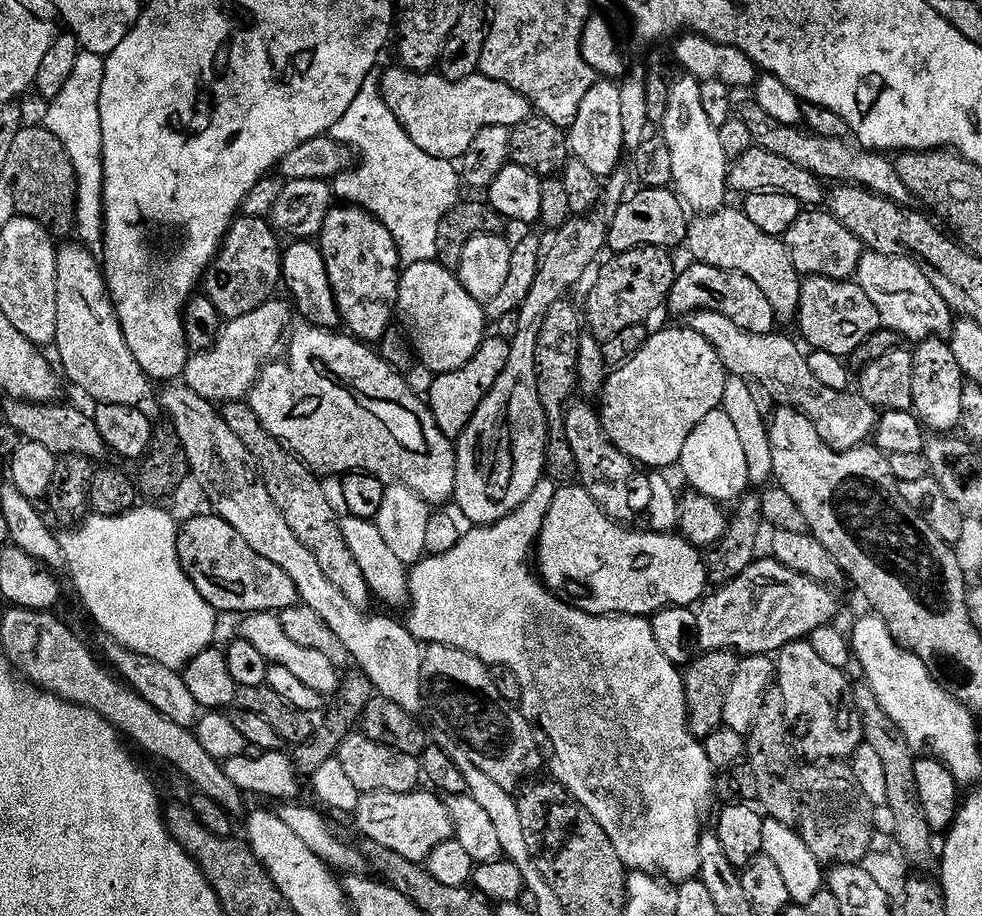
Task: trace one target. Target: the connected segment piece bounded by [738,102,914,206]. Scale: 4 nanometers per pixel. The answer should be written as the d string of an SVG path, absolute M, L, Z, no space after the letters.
M748 102L741 108L739 105L738 118L746 122L755 147L770 150L770 154L778 154L778 158L786 158L789 162L794 162L794 166L802 166L802 170L810 170L810 174L814 174L822 182L836 180L832 182L867 188L868 191L875 192L878 196L885 196L887 200L892 200L896 204L908 206L913 203L914 198L906 182L898 178L895 163L887 155L861 150L848 140L827 140L821 136L814 136L794 124L779 124L774 122L774 118L770 118L770 114L766 114L766 110L762 110L762 106L754 102Z

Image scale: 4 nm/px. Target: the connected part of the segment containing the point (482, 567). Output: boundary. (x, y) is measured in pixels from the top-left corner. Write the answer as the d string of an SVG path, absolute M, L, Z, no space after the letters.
M551 478L540 480L538 486L534 486L534 494L530 494L530 498L526 498L526 502L522 502L522 506L514 510L514 514L502 518L496 524L469 527L461 535L458 546L454 546L454 550L441 556L428 556L415 565L408 578L410 607L407 609L409 612L406 623L410 634L414 634L414 638L425 645L445 644L478 658L483 664L495 666L497 669L509 668L515 674L516 683L520 686L519 703L522 705L524 717L529 724L538 729L539 735L546 741L546 748L550 753L550 768L552 764L551 779L562 785L586 810L590 810L598 826L602 826L610 842L614 842L614 850L618 850L618 858L622 858L625 869L655 874L679 886L687 880L697 879L700 875L698 850L702 829L705 827L703 826L704 811L707 810L708 803L714 800L714 769L703 743L688 731L688 703L684 678L681 669L672 664L670 658L662 654L662 650L658 650L658 642L654 642L651 619L642 616L586 614L575 608L573 604L559 600L534 571L534 553L542 534L542 526L546 522L546 514L550 514L550 506L554 506L557 487L557 481Z

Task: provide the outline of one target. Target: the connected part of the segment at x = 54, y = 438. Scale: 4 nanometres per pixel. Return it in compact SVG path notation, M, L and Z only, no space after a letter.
M5 399L3 419L15 430L20 436L21 441L29 444L37 444L38 446L46 446L46 450L50 450L58 458L64 456L84 456L93 462L100 462L103 456L109 455L106 442L102 442L102 434L98 434L98 426L95 419L91 415L88 416L80 408L71 408L68 404L60 404L61 402L53 402L51 404L32 404L28 400Z

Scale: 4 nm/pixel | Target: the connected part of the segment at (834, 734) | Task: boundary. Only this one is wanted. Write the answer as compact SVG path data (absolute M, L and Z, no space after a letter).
M807 639L796 640L793 644L787 644L784 648L780 649L778 659L776 660L776 679L779 688L782 690L782 694L786 697L788 736L792 741L792 749L797 757L805 756L803 759L808 762L828 762L833 758L851 758L851 756L859 750L861 744L865 743L862 718L860 717L860 713L856 710L853 697L850 695L850 684L848 688L848 680L844 676L847 676L845 669L830 666L824 659L818 658L818 653L814 650L814 646Z

